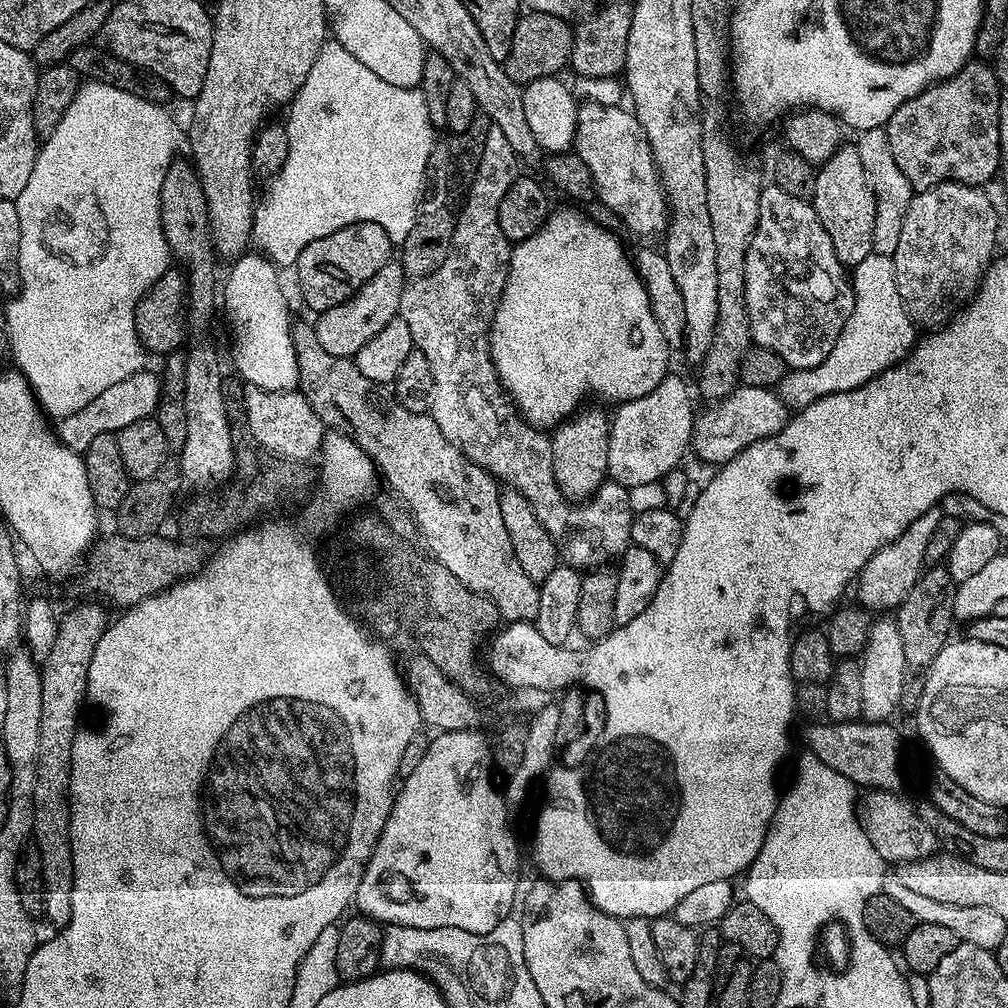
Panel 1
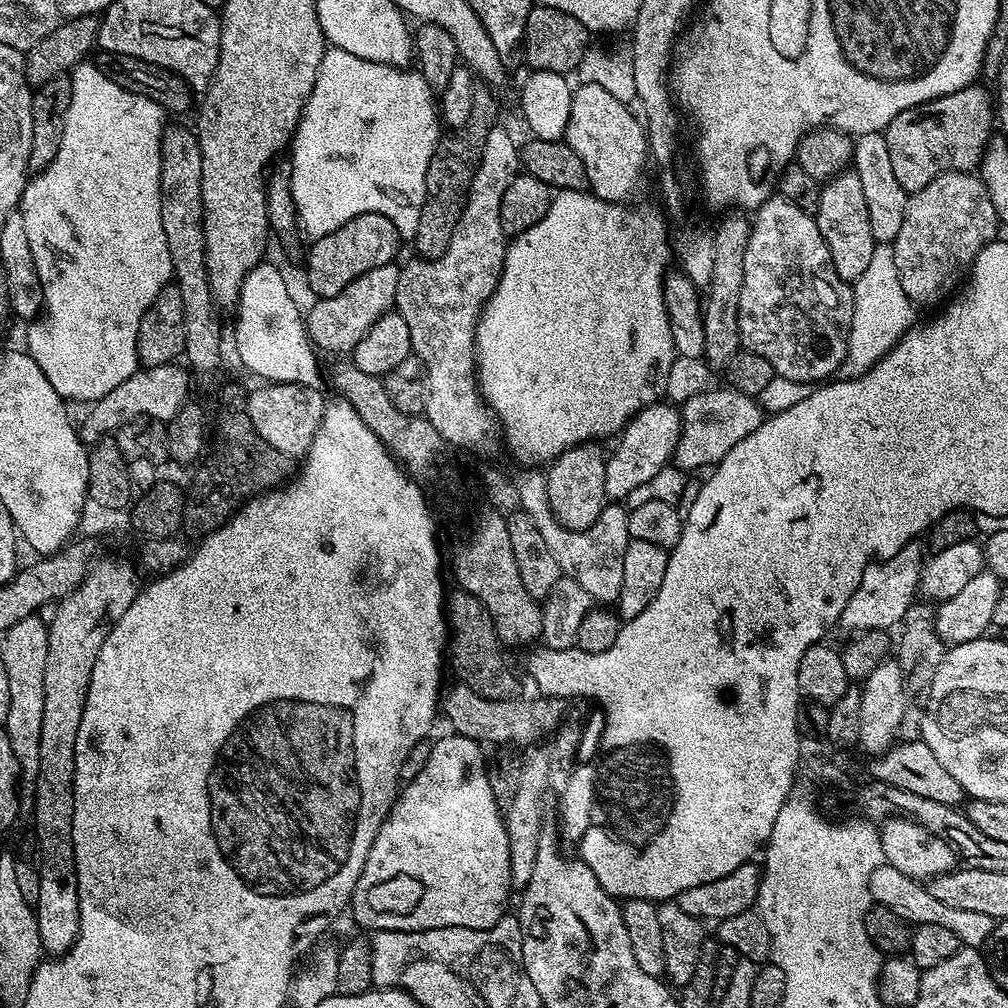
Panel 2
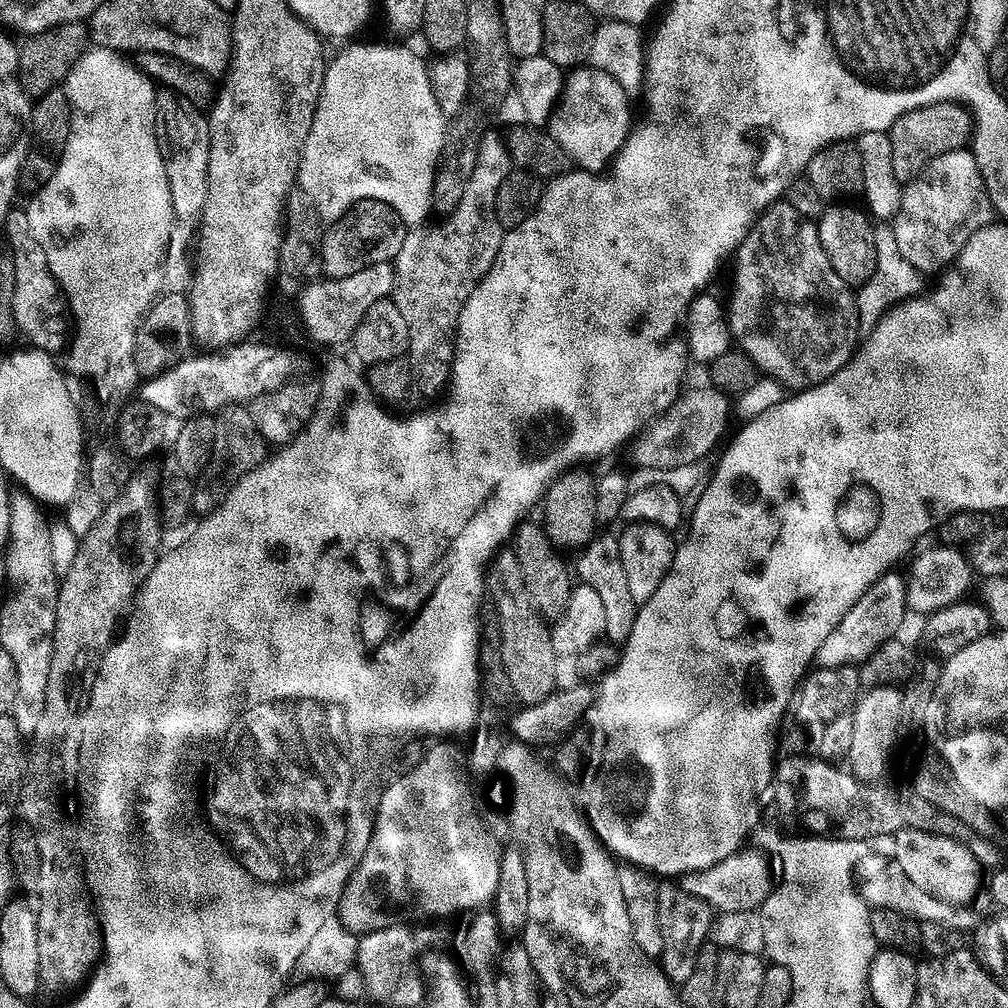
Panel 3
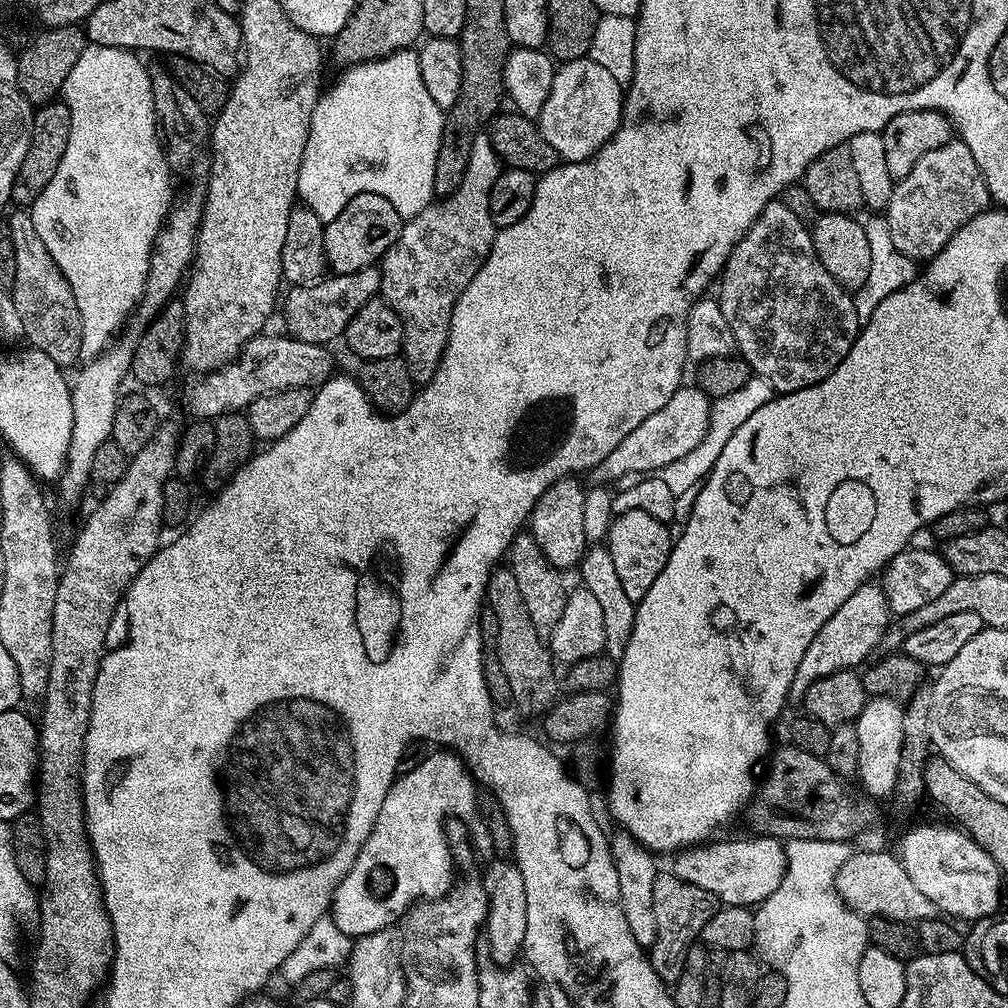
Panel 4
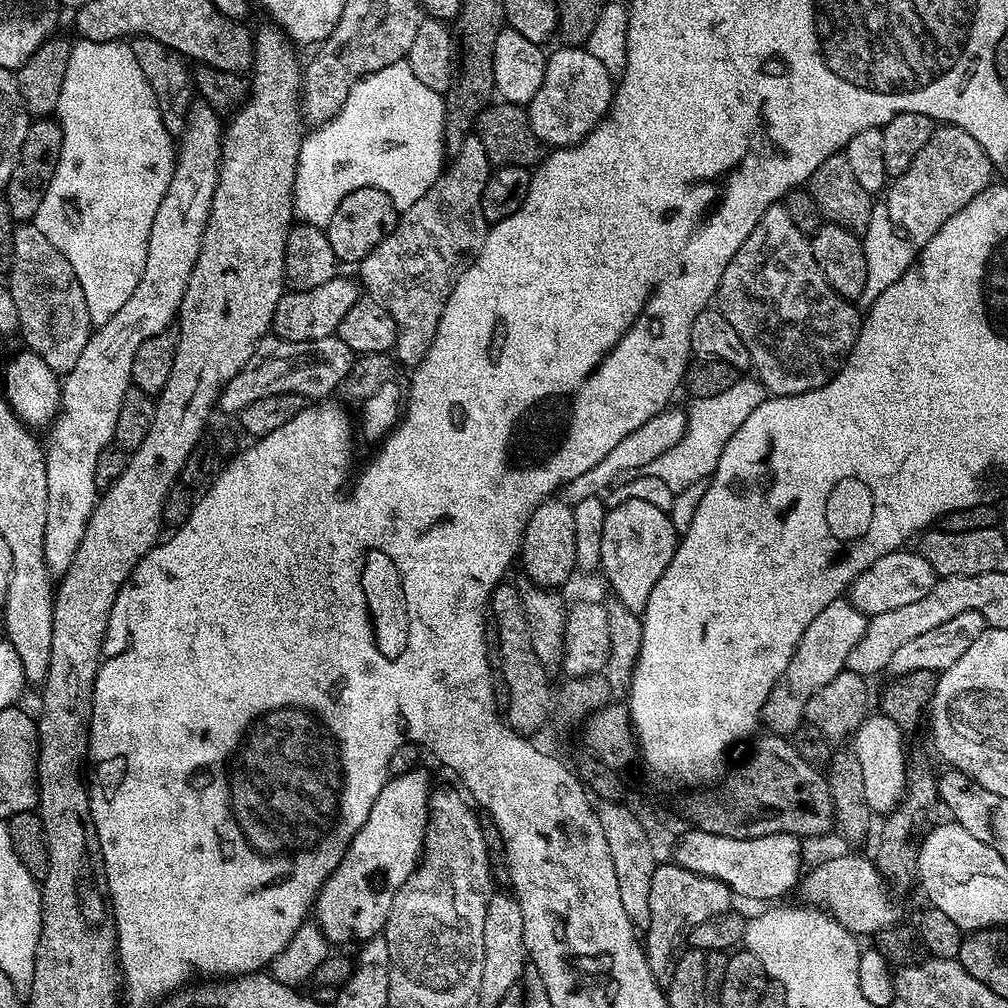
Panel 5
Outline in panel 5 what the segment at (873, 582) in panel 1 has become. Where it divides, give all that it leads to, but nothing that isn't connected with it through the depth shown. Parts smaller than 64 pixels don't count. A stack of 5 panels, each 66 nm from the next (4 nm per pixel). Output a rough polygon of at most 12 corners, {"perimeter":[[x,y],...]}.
{"perimeter":[[830,602],[806,630],[763,719],[776,734],[845,671],[869,617]]}

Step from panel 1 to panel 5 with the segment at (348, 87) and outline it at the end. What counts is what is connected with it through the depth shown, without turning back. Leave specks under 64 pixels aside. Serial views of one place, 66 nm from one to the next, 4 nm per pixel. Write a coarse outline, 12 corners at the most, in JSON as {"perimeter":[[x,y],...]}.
{"perimeter":[[404,60],[358,80],[332,168],[301,162],[294,212],[327,229],[354,190],[403,213],[446,167],[444,96]]}

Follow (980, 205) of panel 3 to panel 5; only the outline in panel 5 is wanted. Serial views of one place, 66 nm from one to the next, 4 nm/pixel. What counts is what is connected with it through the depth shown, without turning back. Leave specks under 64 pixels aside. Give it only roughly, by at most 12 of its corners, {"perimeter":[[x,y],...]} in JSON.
{"perimeter":[[937,127],[886,192],[922,246],[988,187],[994,165],[966,130]]}

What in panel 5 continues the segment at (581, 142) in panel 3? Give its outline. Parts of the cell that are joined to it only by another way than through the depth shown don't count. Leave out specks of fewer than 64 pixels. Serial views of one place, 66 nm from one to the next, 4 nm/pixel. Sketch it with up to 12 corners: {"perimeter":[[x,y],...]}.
{"perimeter":[[584,46],[549,51],[526,111],[570,148],[608,115],[614,76]]}

